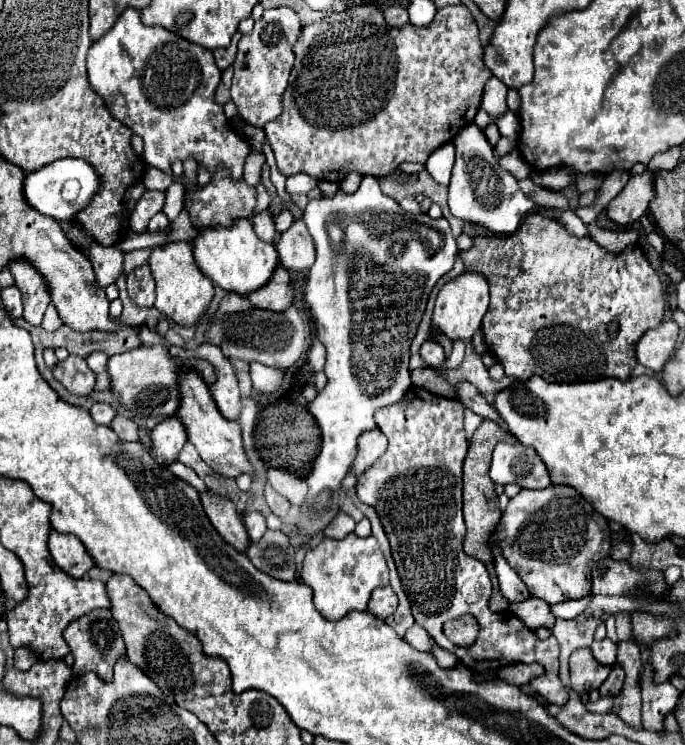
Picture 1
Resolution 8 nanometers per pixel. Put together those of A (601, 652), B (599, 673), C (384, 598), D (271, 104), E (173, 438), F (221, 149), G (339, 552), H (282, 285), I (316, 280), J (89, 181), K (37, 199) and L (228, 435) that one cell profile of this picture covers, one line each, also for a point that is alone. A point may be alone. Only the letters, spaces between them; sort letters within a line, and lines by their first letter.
A
B
C
D
E
F
G
H
I
J K
L

